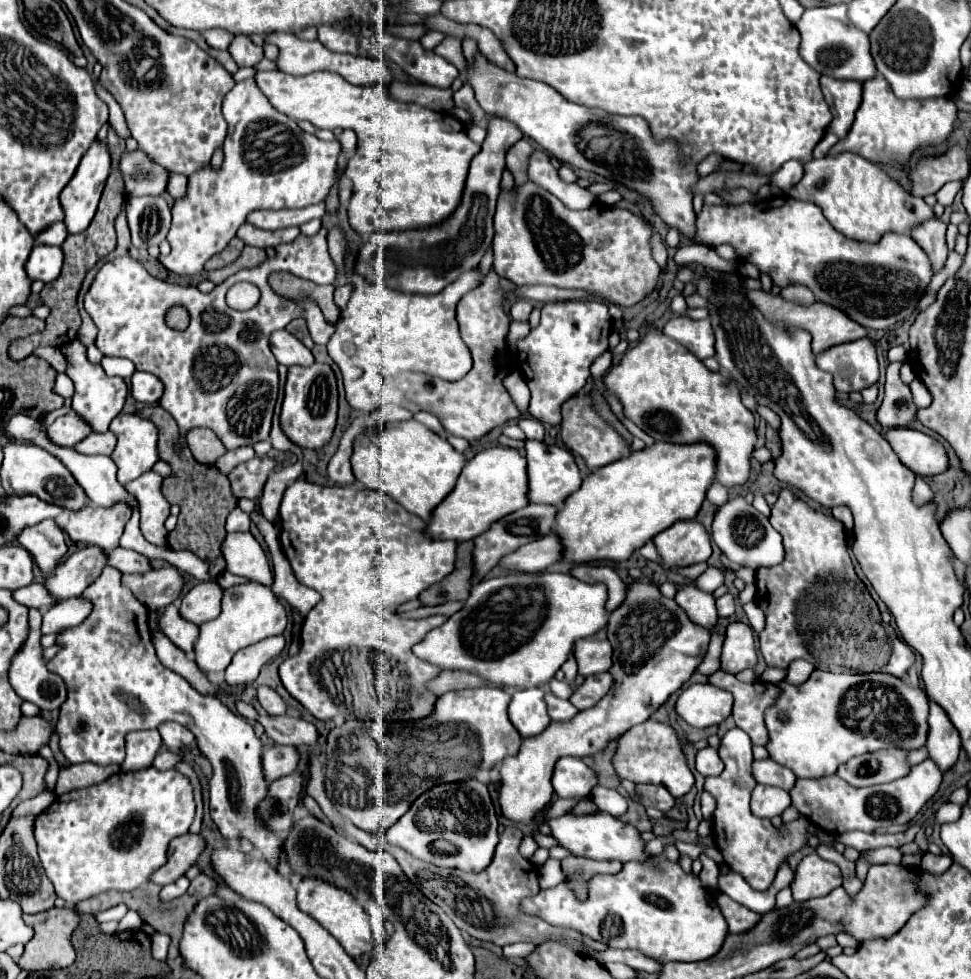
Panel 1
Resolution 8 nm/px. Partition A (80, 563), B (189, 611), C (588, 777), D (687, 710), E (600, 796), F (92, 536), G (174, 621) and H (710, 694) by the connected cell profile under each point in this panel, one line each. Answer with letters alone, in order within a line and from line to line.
A
B
C
D H
E
F
G

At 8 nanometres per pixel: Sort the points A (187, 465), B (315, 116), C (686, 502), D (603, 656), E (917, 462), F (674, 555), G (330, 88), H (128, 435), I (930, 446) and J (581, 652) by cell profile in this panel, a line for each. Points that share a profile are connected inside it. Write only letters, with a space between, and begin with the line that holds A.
A
B G
C
D J
E I
F
H

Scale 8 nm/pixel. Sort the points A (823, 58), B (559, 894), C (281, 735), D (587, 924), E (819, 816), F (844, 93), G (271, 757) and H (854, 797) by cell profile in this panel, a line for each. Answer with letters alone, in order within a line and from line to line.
A
B D
C
E H
F
G

